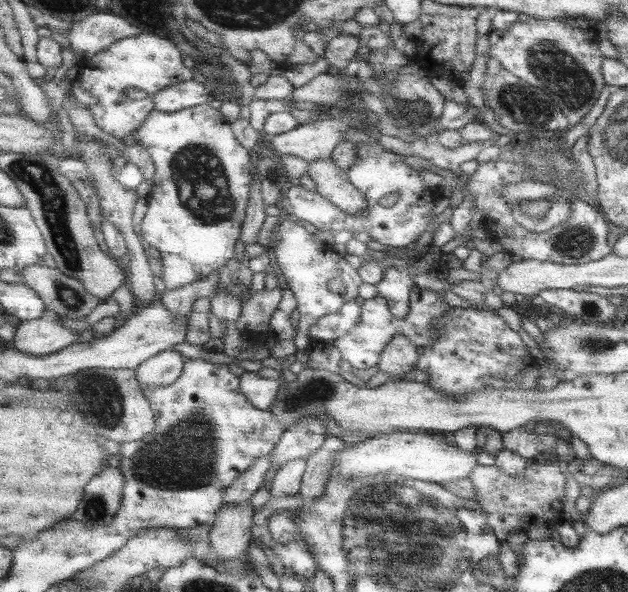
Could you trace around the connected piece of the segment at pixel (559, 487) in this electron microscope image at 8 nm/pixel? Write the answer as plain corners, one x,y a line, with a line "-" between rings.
533,462
529,470
523,472
525,476
509,476
497,466
477,466
469,480
475,484
477,496
475,502
481,504
481,508
487,512
487,522
495,530
495,534
501,538
509,538
511,532
527,532
531,526
551,524
557,528
565,522
563,518
563,506
565,506
565,474
559,470
557,462
543,466
539,462

